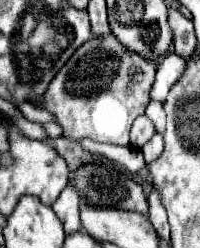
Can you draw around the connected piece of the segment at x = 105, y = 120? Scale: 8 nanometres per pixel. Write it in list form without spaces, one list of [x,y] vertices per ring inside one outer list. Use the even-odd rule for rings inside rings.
[[[113,33],[101,35],[101,37],[91,37],[87,43],[83,43],[71,59],[65,63],[65,67],[55,75],[51,81],[45,99],[43,99],[43,109],[51,111],[57,119],[57,123],[63,127],[65,137],[69,139],[81,139],[89,137],[93,141],[103,141],[103,143],[113,143],[113,145],[129,145],[129,129],[135,117],[143,115],[151,97],[151,87],[155,81],[157,73],[157,61],[155,59],[145,59],[135,51],[129,51]]]

